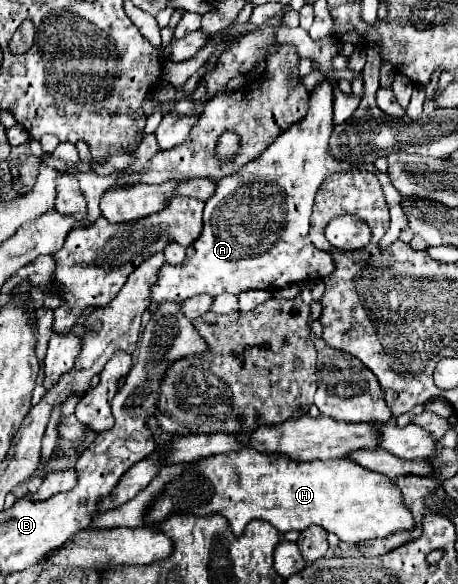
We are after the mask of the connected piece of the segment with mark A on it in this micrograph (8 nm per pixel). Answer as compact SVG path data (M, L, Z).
M328 80L320 82L310 92L308 112L298 124L290 126L282 136L270 144L262 156L242 166L238 172L222 178L214 196L204 208L204 230L198 242L186 250L186 262L180 266L164 264L158 270L158 280L150 288L150 302L182 302L196 294L240 294L246 290L274 290L296 282L314 282L328 276L334 270L334 260L328 252L318 250L309 238L310 217L316 190L322 180L334 172L340 172L346 162L336 162L328 154L328 140L332 134L332 104L334 88Z

